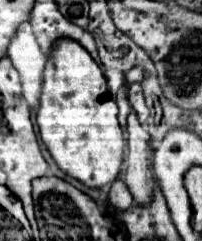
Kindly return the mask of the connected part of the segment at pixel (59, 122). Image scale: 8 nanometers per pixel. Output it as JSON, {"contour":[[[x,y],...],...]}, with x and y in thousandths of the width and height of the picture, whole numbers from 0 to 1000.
{"contour":[[[302,162],[252,237],[233,245],[223,278],[223,328],[213,328],[213,378],[203,378],[203,436],[183,461],[183,510],[203,585],[223,593],[233,627],[252,635],[262,668],[302,710],[322,710],[342,734],[401,751],[411,768],[450,784],[520,784],[550,776],[550,759],[589,734],[609,710],[619,668],[619,577],[599,519],[579,502],[579,427],[530,378],[530,336],[490,286],[490,270],[450,245],[450,228],[371,170]]]}

